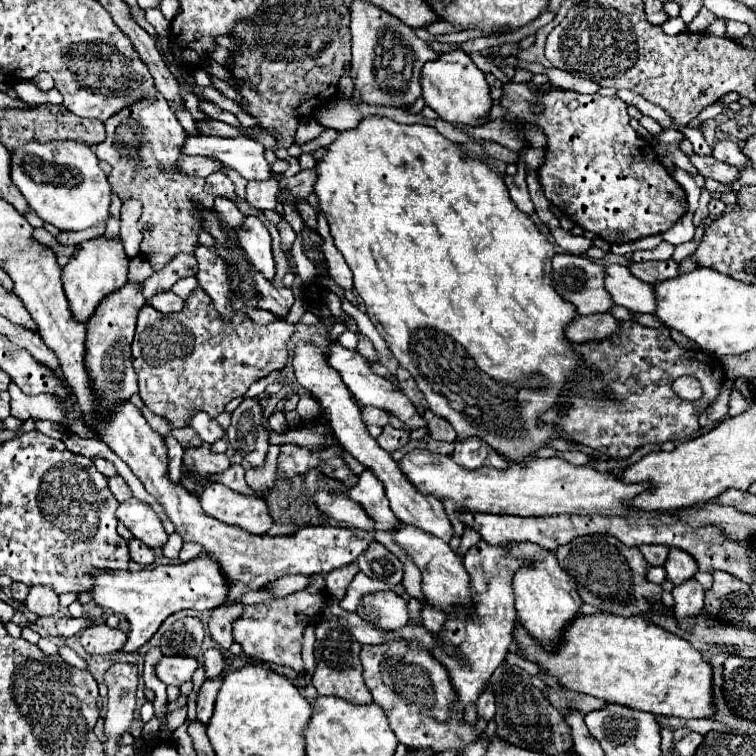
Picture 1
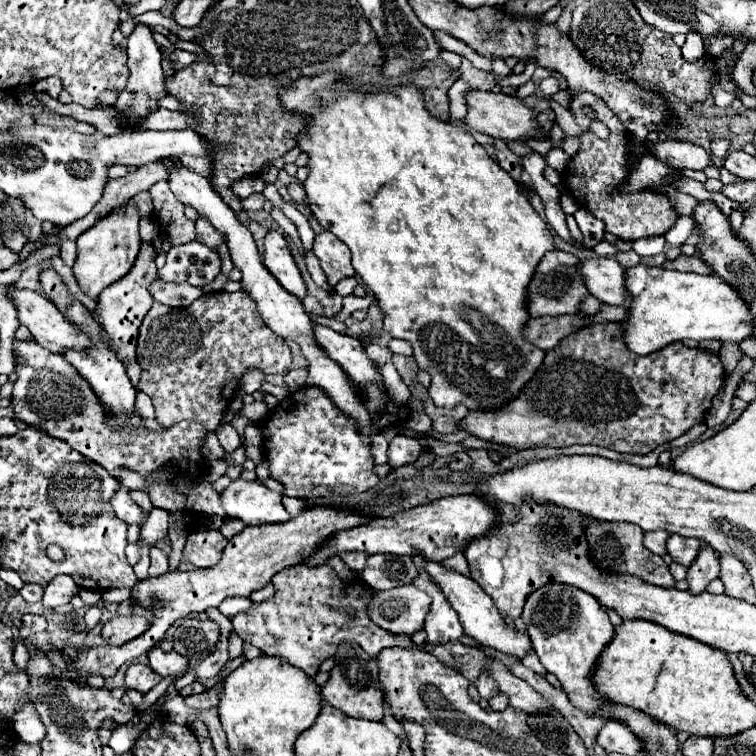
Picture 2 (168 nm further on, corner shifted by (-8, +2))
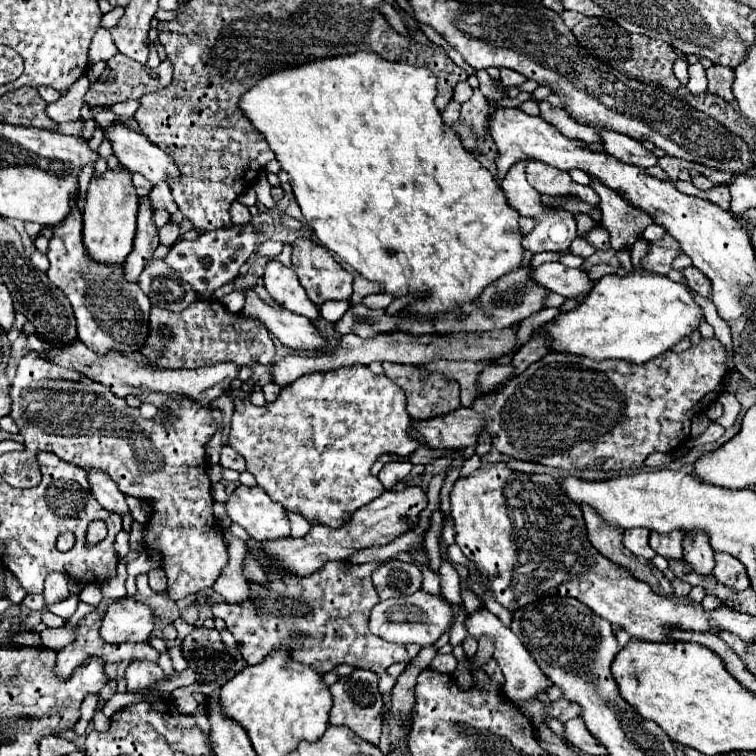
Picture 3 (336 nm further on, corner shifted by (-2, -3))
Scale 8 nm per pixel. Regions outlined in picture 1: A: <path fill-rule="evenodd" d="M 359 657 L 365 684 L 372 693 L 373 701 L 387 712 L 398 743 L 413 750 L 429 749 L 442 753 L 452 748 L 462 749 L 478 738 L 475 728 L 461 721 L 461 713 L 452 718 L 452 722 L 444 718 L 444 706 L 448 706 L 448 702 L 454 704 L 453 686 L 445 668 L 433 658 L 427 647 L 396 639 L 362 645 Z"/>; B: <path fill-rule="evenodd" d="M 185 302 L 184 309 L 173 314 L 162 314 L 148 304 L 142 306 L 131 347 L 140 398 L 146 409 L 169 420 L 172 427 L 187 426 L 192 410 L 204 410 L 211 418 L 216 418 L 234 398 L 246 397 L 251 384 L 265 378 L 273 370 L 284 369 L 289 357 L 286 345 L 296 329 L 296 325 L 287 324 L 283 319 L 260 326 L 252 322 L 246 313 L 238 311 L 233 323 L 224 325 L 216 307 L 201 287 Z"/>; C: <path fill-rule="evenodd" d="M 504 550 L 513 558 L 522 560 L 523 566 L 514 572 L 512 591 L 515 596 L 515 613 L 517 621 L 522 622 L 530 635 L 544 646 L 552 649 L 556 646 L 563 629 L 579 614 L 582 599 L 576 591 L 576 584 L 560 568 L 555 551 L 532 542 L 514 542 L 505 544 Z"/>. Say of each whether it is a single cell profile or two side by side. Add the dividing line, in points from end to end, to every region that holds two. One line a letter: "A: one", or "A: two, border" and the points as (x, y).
A: one
B: one
C: one

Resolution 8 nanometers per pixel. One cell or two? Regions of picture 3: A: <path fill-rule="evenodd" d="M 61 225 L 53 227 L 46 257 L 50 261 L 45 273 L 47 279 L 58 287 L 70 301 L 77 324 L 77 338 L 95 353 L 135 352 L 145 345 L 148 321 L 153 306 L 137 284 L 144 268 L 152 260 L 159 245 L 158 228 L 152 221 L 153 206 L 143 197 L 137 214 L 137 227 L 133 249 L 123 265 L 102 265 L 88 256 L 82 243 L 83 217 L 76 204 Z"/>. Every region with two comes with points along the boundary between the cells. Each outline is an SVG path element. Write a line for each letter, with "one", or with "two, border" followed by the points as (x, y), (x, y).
A: two, border (123, 265), (122, 276), (129, 282), (136, 283)

